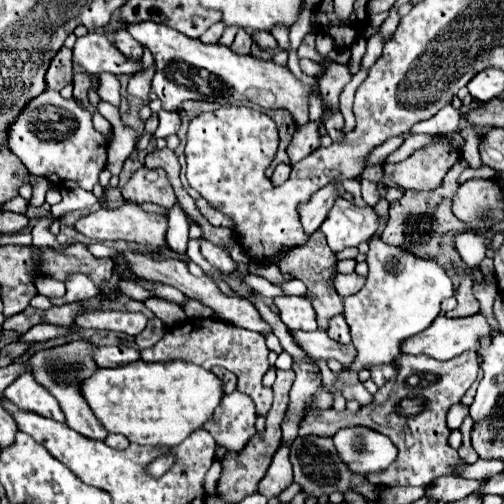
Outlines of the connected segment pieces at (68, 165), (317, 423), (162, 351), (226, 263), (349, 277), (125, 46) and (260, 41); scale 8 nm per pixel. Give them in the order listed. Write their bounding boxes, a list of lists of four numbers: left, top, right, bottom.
[[4,90,108,190],[298,352,478,486],[140,318,272,416],[200,240,238,274],[334,272,364,298],[114,28,142,58],[250,32,278,50]]

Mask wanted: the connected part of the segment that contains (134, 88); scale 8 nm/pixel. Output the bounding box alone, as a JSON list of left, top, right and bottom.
[128,64,156,100]

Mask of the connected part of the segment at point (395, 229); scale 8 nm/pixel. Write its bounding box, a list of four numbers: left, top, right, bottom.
[382,160,468,270]

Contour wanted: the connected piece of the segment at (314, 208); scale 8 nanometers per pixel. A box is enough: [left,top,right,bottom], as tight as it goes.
[300,184,338,234]

